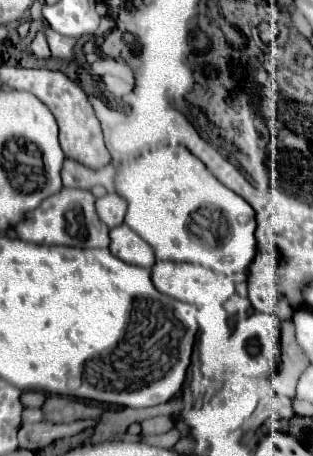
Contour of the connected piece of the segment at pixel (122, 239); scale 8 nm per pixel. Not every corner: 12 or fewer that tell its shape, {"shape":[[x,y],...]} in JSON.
{"shape":[[127,225],[109,231],[109,251],[151,269],[155,253]]}

